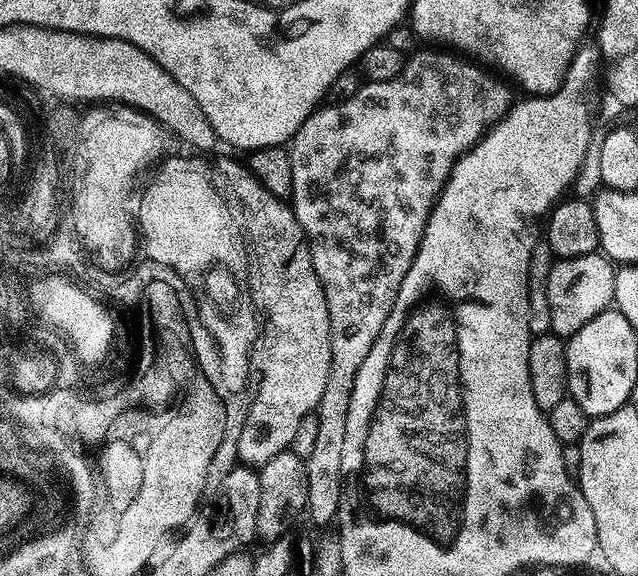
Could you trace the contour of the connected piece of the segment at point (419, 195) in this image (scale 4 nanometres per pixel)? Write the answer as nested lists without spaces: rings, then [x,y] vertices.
[[[446,50],[438,51],[442,52],[418,52],[414,57],[411,55],[402,67],[402,73],[396,78],[392,78],[388,82],[363,83],[358,92],[352,94],[352,98],[329,106],[330,108],[326,108],[327,106],[319,107],[318,111],[314,112],[304,122],[304,126],[300,126],[300,130],[288,145],[288,151],[292,158],[292,190],[289,199],[292,201],[294,217],[300,222],[302,233],[306,235],[306,240],[310,243],[312,266],[320,278],[320,286],[324,290],[324,298],[328,302],[328,318],[330,319],[332,362],[328,370],[328,386],[324,386],[324,394],[320,394],[320,402],[316,409],[318,421],[316,422],[316,442],[312,446],[312,454],[304,457],[308,470],[306,512],[318,530],[329,529],[338,519],[340,498],[342,497],[342,481],[344,479],[342,475],[344,430],[348,430],[348,406],[352,406],[352,386],[356,382],[356,374],[360,374],[360,366],[364,366],[364,358],[368,358],[368,350],[372,350],[372,342],[376,342],[376,338],[380,338],[380,330],[384,330],[384,322],[396,302],[396,294],[404,282],[404,274],[408,274],[408,270],[412,266],[412,258],[422,241],[424,226],[430,217],[430,211],[434,208],[434,203],[438,200],[442,187],[446,185],[446,179],[450,176],[455,161],[467,149],[474,147],[483,134],[506,115],[512,104],[512,99],[510,100],[511,85],[509,83],[503,82],[497,75],[494,75],[495,77],[489,76],[486,73],[489,71],[485,67],[479,66],[461,55],[451,54]]]

